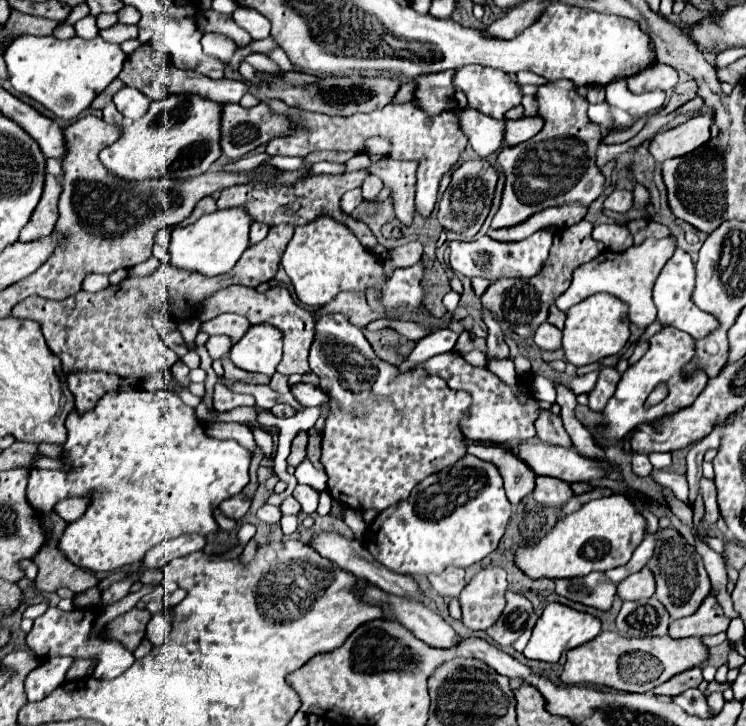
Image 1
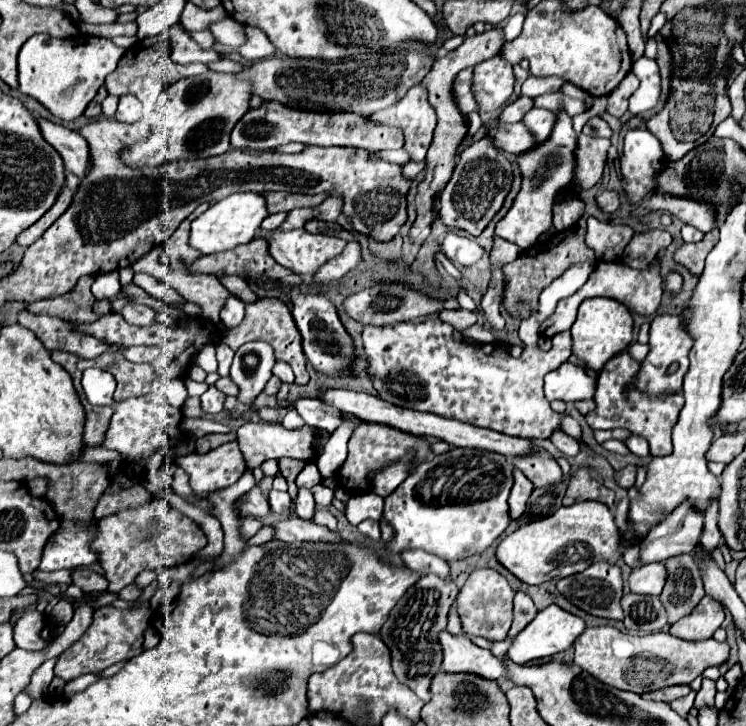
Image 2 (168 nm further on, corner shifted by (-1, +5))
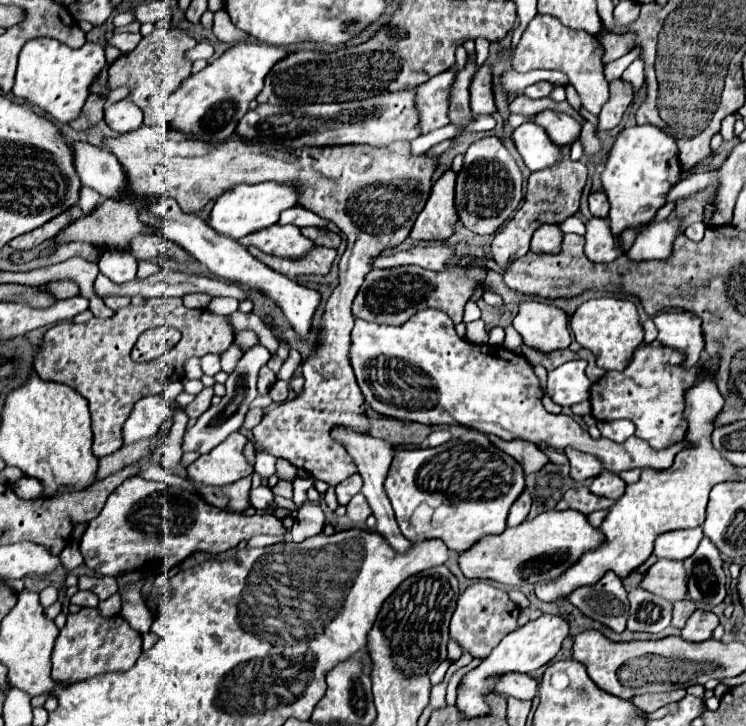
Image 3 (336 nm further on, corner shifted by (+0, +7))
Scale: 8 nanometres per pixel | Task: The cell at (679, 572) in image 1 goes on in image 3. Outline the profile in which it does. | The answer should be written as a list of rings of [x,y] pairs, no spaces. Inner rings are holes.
[[[689,597],[683,599],[683,601],[675,601],[673,603],[673,621],[671,621],[671,625],[677,627],[677,629],[683,629],[685,621],[691,617],[691,613],[695,609],[697,609],[697,605]]]

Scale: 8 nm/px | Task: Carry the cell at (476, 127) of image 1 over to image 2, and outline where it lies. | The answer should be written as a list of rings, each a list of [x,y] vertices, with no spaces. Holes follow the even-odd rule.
[[[490,123],[488,133],[494,137],[494,143],[500,149],[504,149],[512,155],[522,155],[524,151],[530,151],[530,147],[538,145],[534,133],[528,131],[528,127],[524,127],[524,123],[504,125],[504,127],[496,129],[496,133],[494,133],[494,123]]]

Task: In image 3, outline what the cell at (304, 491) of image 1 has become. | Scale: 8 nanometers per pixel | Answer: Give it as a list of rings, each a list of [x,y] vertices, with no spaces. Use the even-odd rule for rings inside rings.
[[[305,503],[299,511],[297,511],[297,517],[295,517],[295,523],[291,527],[291,539],[295,543],[307,539],[307,537],[313,537],[317,533],[321,533],[325,525],[325,515],[321,511],[321,507],[317,503]]]

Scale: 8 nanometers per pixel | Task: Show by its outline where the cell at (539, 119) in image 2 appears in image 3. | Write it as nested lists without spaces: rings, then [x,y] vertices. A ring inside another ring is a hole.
[[[551,109],[537,113],[533,121],[547,131],[549,139],[555,145],[571,145],[579,137],[579,131],[581,131],[581,125],[573,117],[569,117],[567,113],[551,111]]]

